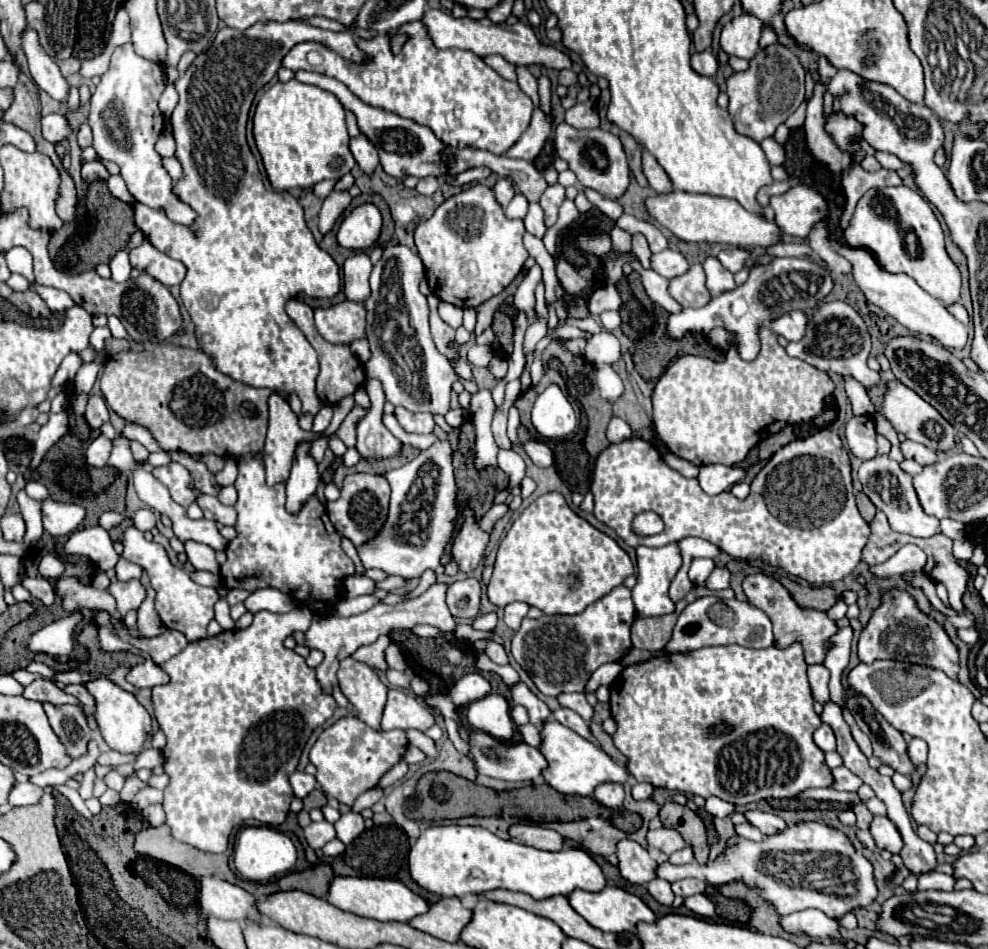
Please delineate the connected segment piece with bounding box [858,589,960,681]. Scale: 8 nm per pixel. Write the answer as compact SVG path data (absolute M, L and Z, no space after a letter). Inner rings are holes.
M890 589L880 595L880 605L872 611L868 625L860 631L858 657L862 663L872 663L876 659L892 659L906 661L912 665L924 665L944 671L954 681L958 679L960 669L958 649L944 631L944 627L936 619L924 615L916 599L908 591L900 589Z

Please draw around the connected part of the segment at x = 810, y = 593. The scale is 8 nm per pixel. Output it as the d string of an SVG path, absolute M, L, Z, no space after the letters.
M788 577L780 578L779 581L790 591L792 599L796 601L798 607L802 609L818 609L818 611L826 611L830 609L838 597L836 591L828 585L824 587L810 587L810 585L798 585L794 581L790 581Z

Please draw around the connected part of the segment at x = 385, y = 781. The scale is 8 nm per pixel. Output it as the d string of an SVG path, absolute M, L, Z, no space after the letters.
M402 759L402 761L398 761L382 779L380 779L380 783L378 783L378 787L382 787L382 789L386 789L386 787L390 787L390 785L394 785L396 781L400 781L404 775L406 775L406 771L408 771L408 763Z

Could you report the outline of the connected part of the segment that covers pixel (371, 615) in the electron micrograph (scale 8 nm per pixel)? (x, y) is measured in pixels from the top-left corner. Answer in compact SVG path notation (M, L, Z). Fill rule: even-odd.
M434 583L424 591L424 595L410 599L406 603L398 603L398 605L378 603L372 609L358 613L358 615L350 615L350 617L338 617L332 613L330 615L316 615L310 629L304 635L308 641L306 647L318 649L324 653L324 661L316 667L316 677L318 677L320 685L324 687L324 691L332 693L332 685L338 683L336 671L338 671L338 663L344 657L352 655L360 645L370 645L380 635L388 635L392 629L414 629L416 625L432 625L442 631L454 631L456 621L446 607L446 591L448 591L446 583Z

